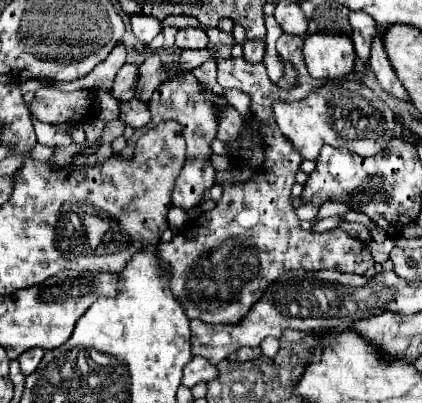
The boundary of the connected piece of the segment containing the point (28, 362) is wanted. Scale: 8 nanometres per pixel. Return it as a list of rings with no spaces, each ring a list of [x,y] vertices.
[[[32,348],[32,352],[24,352],[24,356],[18,358],[22,372],[24,372],[26,376],[32,374],[32,372],[36,370],[36,366],[40,364],[42,356],[44,356],[44,350],[42,350],[42,348]]]

